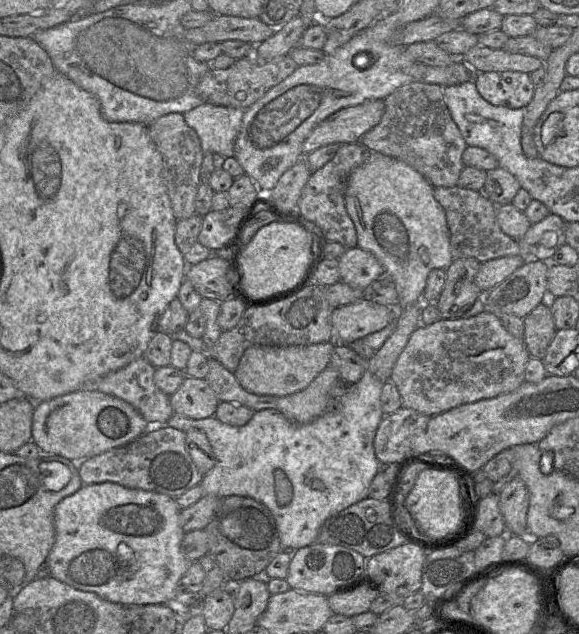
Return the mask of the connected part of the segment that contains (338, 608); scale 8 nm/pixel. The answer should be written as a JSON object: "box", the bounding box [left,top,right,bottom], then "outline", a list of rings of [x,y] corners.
{"box":[328,585,380,617],"outline":[[[361,585],[353,590],[332,593],[328,597],[334,614],[353,617],[369,611],[371,603],[380,595],[375,586]]]}

